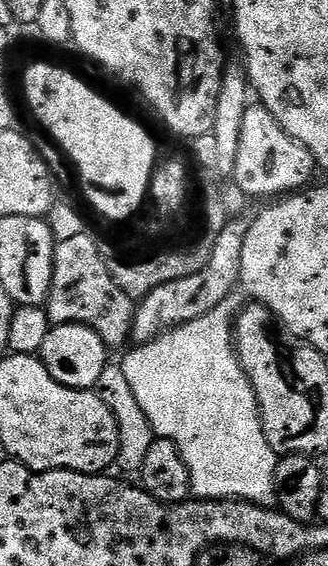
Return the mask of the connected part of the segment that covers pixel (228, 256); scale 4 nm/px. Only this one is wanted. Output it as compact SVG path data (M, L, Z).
M227 220L226 226L220 231L218 242L210 256L210 261L196 275L188 275L188 279L176 279L176 283L164 283L164 287L156 287L147 297L137 302L134 311L134 326L131 338L139 346L156 340L160 334L178 325L188 323L192 319L200 319L200 315L208 315L226 297L231 296L239 288L240 259L244 256L244 239L250 230L250 221Z

